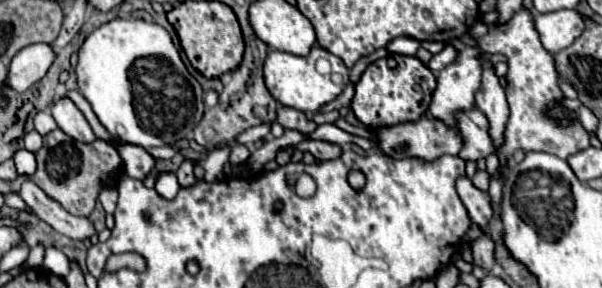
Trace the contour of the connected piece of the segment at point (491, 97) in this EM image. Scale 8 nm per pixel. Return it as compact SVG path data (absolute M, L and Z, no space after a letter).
M490 63L484 65L482 85L480 85L480 91L476 93L476 109L480 109L488 119L488 135L492 139L494 153L486 157L486 171L492 177L500 165L498 149L504 145L504 131L508 123L508 103L506 103L504 89Z

